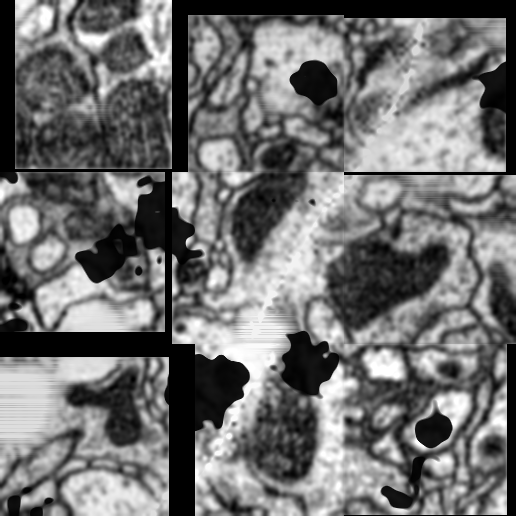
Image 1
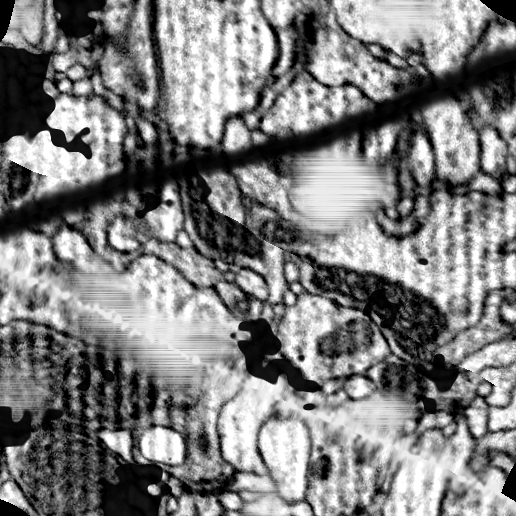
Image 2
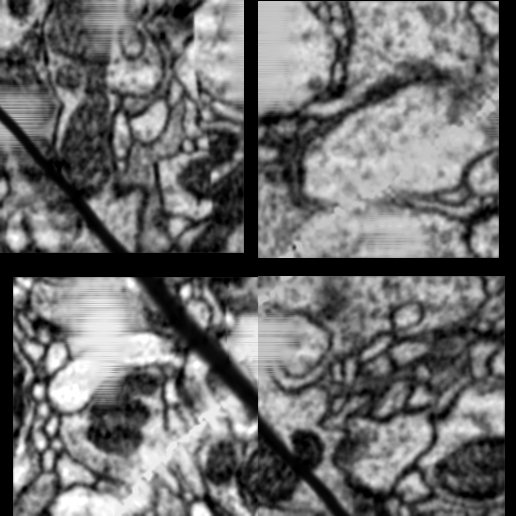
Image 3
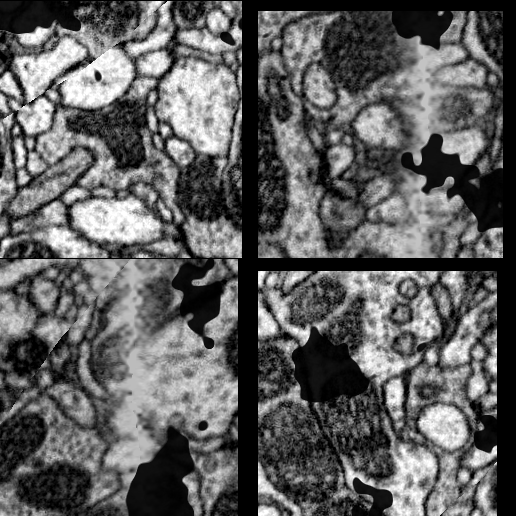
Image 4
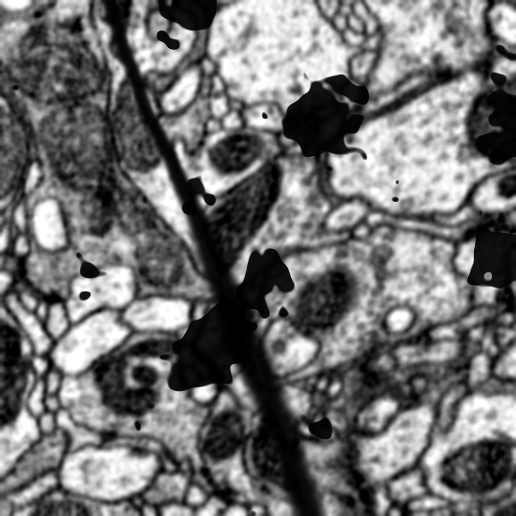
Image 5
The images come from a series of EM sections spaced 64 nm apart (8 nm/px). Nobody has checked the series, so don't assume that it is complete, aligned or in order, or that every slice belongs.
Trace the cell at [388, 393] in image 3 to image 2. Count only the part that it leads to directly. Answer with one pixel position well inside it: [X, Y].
[420, 156]

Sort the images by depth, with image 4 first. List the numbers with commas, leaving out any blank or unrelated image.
4, 1, 2, 5, 3

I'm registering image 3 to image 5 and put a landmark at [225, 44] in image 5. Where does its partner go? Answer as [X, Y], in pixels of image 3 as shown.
[200, 39]

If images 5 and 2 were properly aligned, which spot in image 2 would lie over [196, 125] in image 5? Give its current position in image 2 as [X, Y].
[110, 215]

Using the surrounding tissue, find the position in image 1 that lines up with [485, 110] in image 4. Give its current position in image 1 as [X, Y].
[484, 371]

